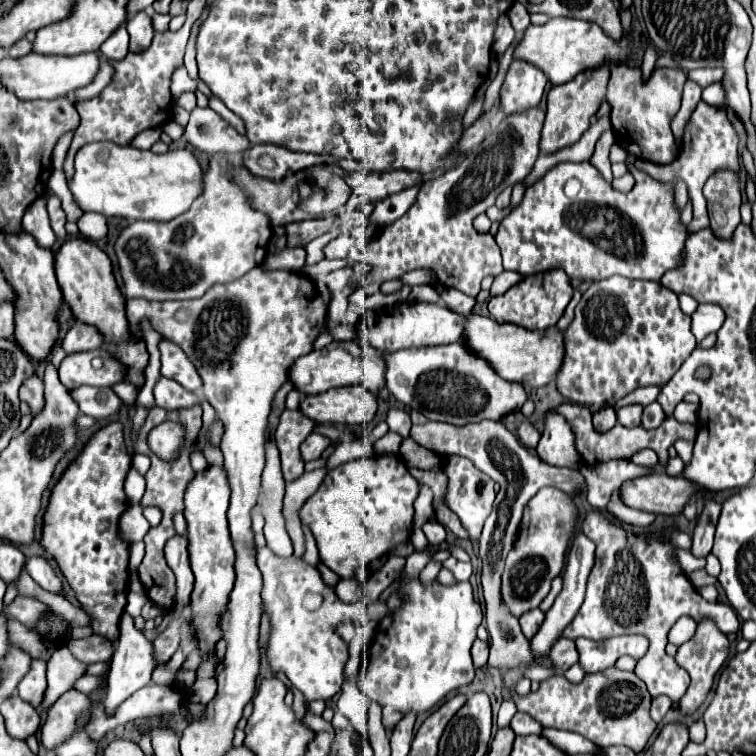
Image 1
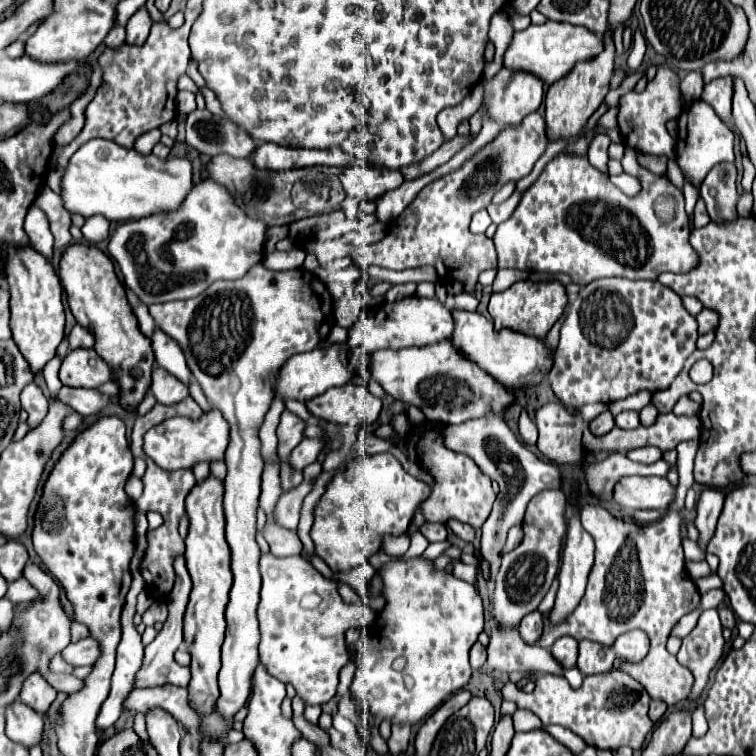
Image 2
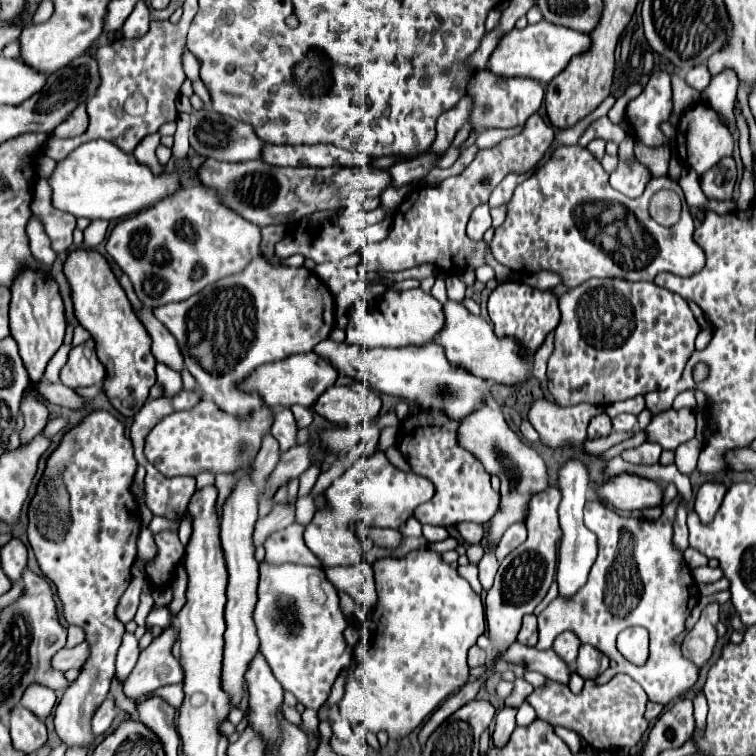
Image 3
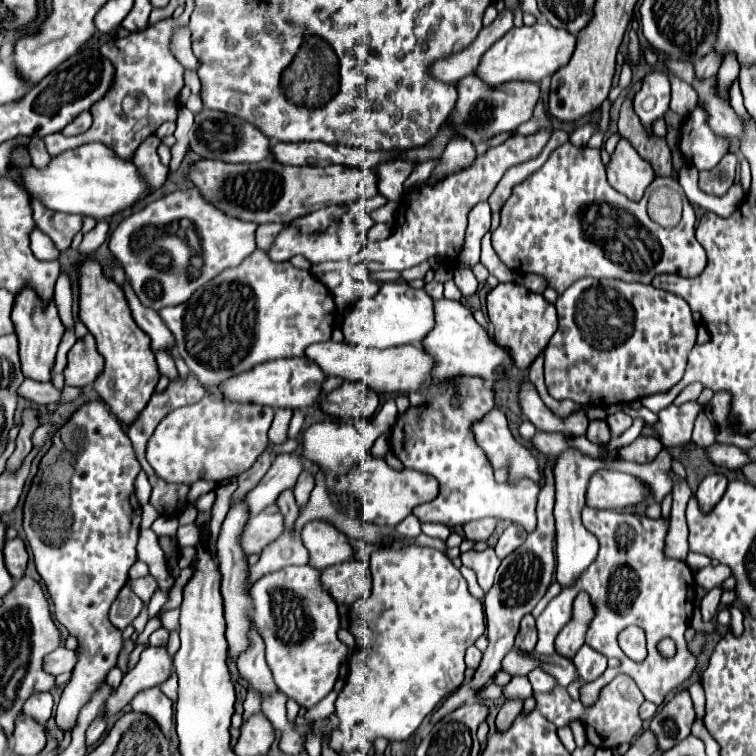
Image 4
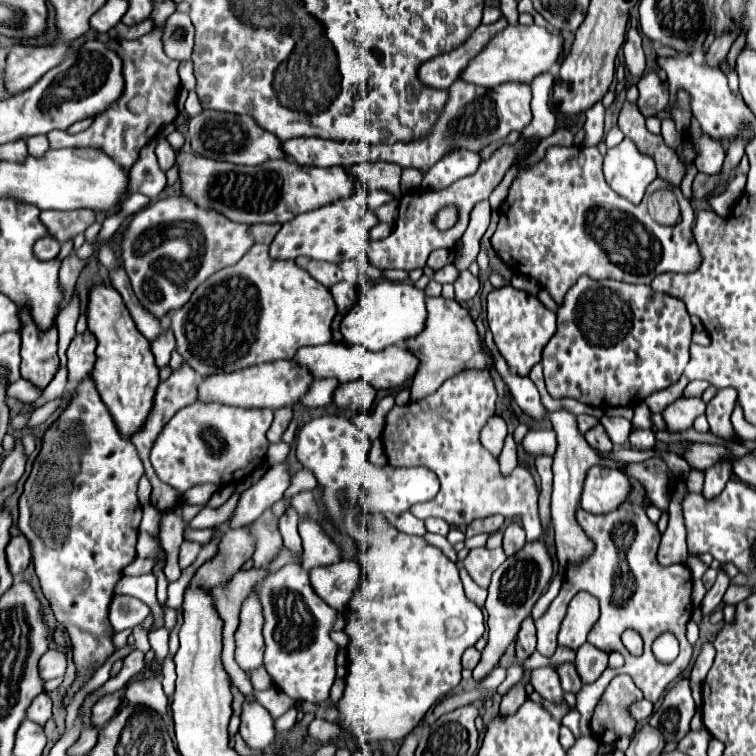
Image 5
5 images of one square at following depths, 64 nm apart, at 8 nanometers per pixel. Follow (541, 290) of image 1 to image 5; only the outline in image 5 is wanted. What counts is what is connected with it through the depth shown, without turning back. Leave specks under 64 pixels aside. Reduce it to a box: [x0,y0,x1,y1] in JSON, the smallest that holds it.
[488,286,556,376]

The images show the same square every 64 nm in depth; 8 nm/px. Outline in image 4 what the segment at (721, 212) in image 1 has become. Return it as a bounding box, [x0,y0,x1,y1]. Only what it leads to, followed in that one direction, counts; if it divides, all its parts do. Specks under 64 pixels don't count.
[698,152,738,196]

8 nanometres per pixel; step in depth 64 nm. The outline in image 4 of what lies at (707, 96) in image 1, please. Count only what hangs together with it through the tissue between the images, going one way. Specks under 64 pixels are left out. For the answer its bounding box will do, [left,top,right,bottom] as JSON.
[718,54,740,96]

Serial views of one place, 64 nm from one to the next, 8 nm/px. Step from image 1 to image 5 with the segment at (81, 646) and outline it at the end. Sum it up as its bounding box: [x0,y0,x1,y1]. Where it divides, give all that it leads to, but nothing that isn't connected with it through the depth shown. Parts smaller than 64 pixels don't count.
[38,650,66,680]

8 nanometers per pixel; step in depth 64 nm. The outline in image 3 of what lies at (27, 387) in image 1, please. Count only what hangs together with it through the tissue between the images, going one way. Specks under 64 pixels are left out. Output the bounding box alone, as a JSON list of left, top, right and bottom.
[20,390,48,444]

